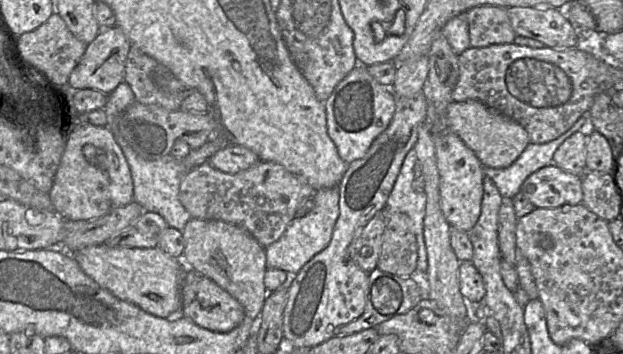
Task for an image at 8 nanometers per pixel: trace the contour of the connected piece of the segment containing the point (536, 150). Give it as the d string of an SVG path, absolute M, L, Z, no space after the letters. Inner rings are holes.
M587 115L581 116L574 125L560 137L548 143L529 143L521 155L506 168L484 168L485 176L489 177L498 188L503 198L513 198L523 182L539 169L553 164L553 155L557 148L571 135L589 129Z

